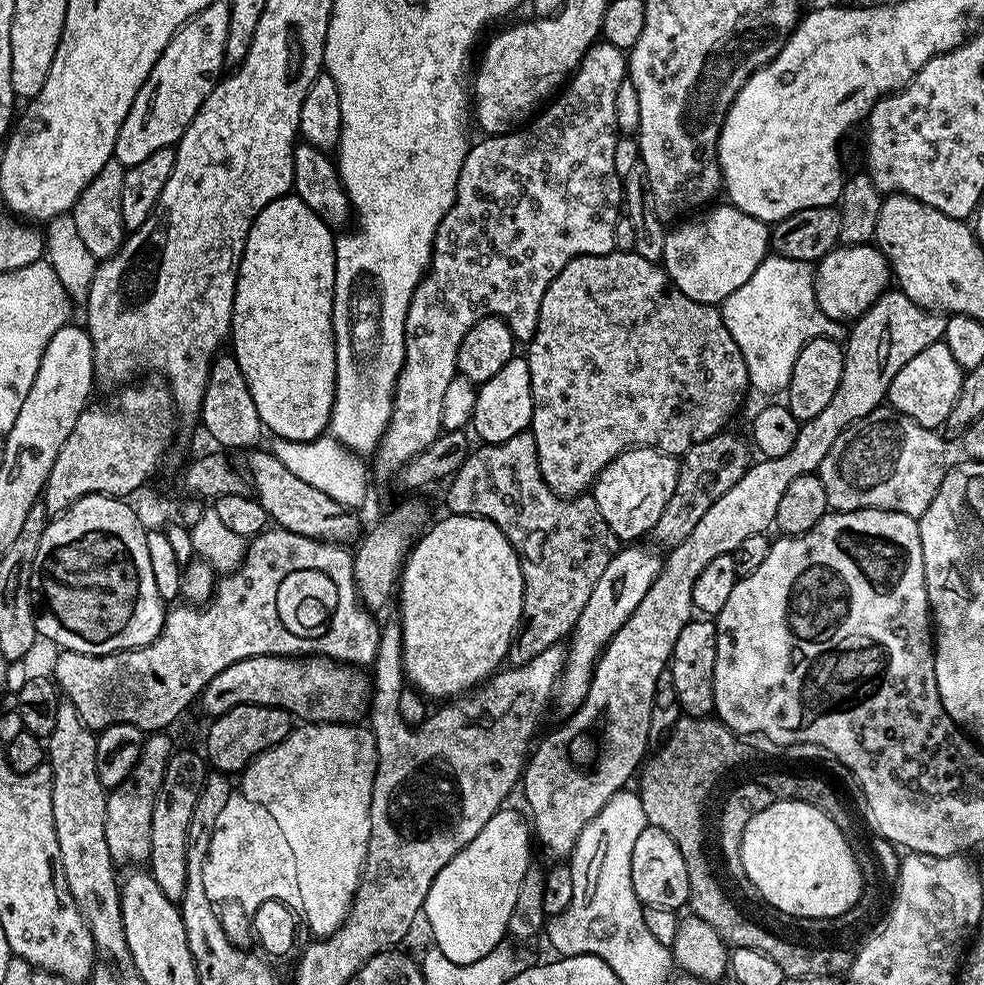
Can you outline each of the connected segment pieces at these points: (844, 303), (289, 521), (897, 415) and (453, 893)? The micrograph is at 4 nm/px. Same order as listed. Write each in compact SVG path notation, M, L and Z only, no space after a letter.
M871 243L837 246L815 265L816 301L831 320L855 322L889 287L888 280L890 265L879 248Z
M248 450L243 453L243 471L250 481L251 491L266 510L269 521L275 527L285 528L306 538L328 540L332 544L347 545L361 535L360 520L351 508L344 508L329 494L324 494L315 486L302 482L291 470L286 470L271 450Z
M881 406L866 414L866 418L858 418L858 422L838 434L818 469L822 486L826 486L829 509L853 512L877 508L917 518L926 514L946 471L944 440L940 435L891 406Z
M510 808L495 812L471 842L438 872L427 891L422 914L433 933L433 943L458 965L470 965L503 943L522 878L532 864L532 832L527 817Z

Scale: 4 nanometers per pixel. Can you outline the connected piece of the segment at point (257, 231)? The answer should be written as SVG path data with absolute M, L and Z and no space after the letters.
M295 194L279 196L267 204L250 226L240 259L232 307L230 352L245 375L263 427L269 433L272 431L273 437L311 441L325 435L336 397L336 335L332 329L335 285L333 229Z

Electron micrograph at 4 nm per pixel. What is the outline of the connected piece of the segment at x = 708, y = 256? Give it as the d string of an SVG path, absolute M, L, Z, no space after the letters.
M727 202L721 204L721 208L709 207L703 213L705 216L701 220L688 218L680 222L685 222L685 224L677 223L675 225L677 228L673 232L671 229L664 237L664 259L662 261L664 271L668 273L676 288L682 290L682 294L686 294L703 304L715 304L717 306L723 305L727 296L734 294L734 290L738 290L738 286L747 282L750 274L754 274L754 270L758 270L758 266L770 252L769 225L742 210L732 207Z

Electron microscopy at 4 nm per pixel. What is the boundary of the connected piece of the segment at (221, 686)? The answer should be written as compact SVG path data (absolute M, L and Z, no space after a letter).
M251 656L242 658L226 670L214 674L210 682L200 692L198 707L208 715L215 718L226 714L226 710L234 710L239 704L253 704L267 708L281 708L291 714L297 721L314 724L356 724L365 719L370 708L370 680L364 676L359 667L345 664L338 660L329 660L327 656Z

